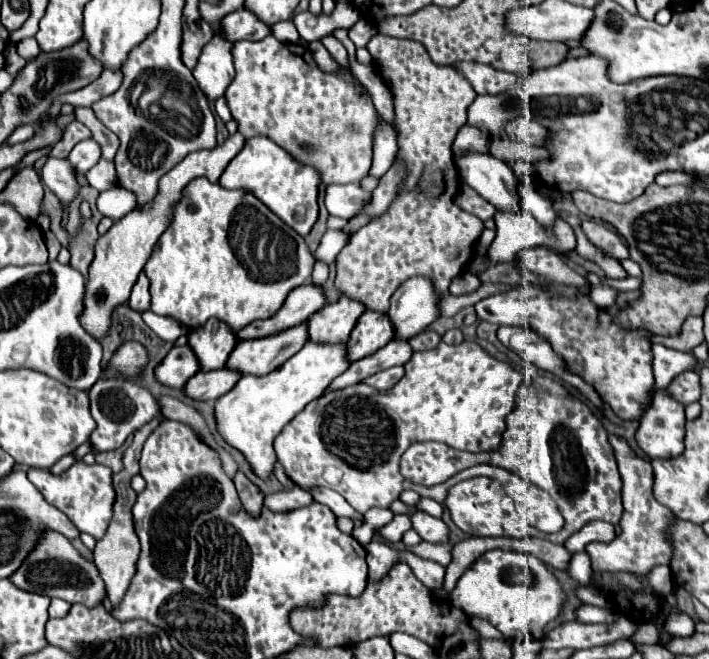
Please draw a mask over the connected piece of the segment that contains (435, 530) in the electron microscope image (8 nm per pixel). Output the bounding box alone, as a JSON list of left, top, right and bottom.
[411,512,447,542]

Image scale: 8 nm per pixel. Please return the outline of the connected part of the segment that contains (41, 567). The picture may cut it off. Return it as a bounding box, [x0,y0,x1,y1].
[9,530,105,606]

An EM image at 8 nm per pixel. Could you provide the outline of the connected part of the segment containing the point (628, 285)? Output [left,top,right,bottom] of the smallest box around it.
[601,278,639,291]

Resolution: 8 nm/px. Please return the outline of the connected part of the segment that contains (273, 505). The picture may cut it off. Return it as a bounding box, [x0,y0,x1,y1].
[265,488,313,512]

